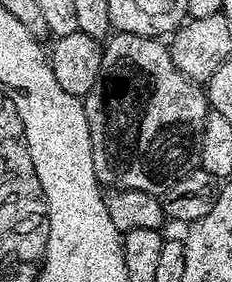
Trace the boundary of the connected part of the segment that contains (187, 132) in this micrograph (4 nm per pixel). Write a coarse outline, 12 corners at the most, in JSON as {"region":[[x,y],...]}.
{"region":[[113,32],[83,98],[96,179],[198,168],[208,94],[163,40]]}

